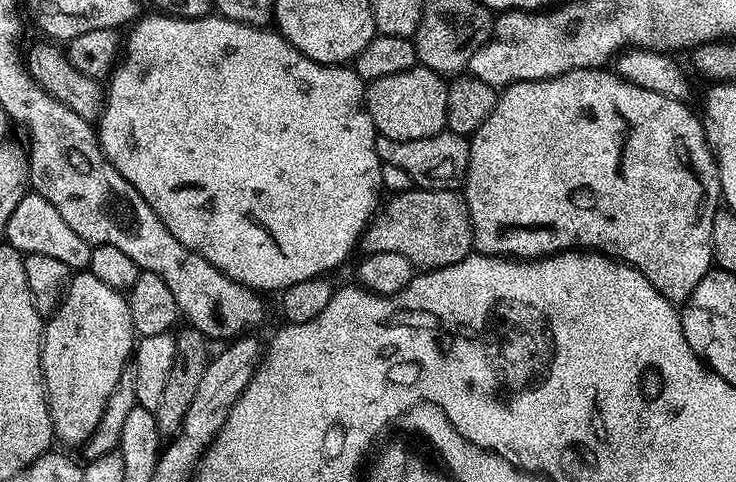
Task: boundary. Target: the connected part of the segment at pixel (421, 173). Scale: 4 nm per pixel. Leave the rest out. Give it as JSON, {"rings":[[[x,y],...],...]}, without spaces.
{"rings":[[[447,130],[430,138],[395,140],[377,135],[376,153],[381,164],[389,164],[410,174],[413,185],[426,190],[446,190],[454,192],[463,189],[470,166],[470,140]]]}

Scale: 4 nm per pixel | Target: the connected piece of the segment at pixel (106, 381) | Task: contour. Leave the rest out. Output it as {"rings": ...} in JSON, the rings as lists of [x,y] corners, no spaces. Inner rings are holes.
{"rings":[[[77,271],[68,281],[60,307],[47,317],[40,355],[52,431],[59,443],[82,446],[94,434],[118,378],[133,359],[137,339],[127,295],[106,286],[92,272]]]}

